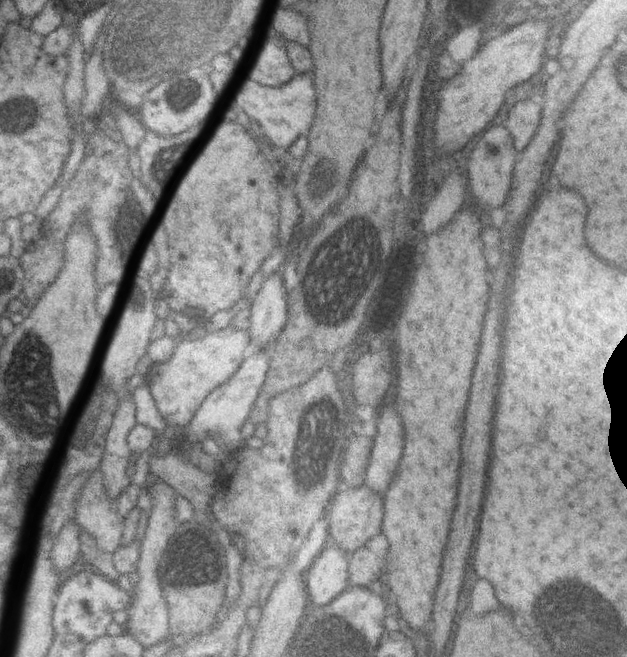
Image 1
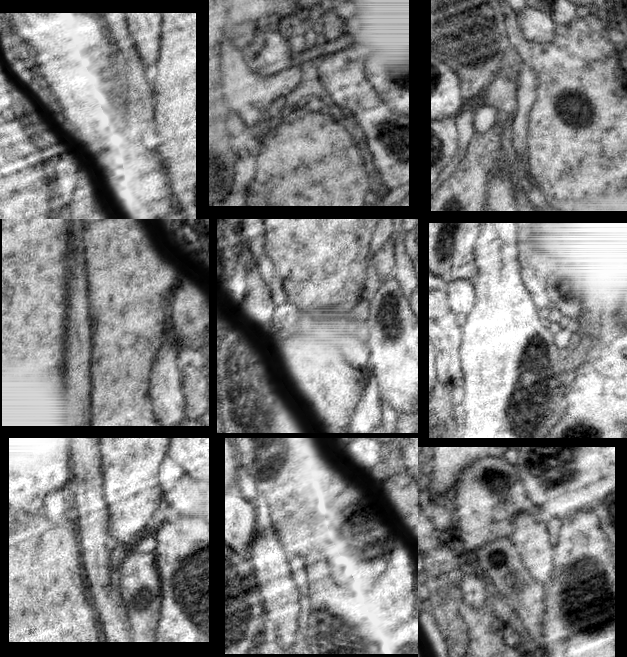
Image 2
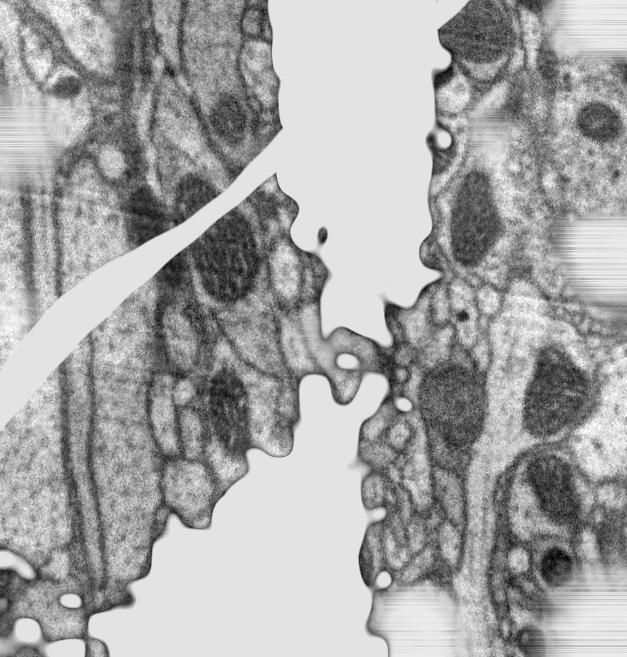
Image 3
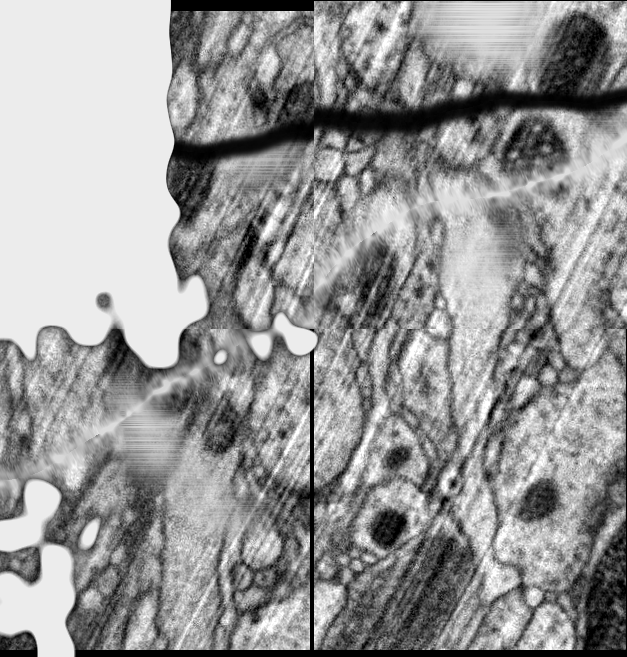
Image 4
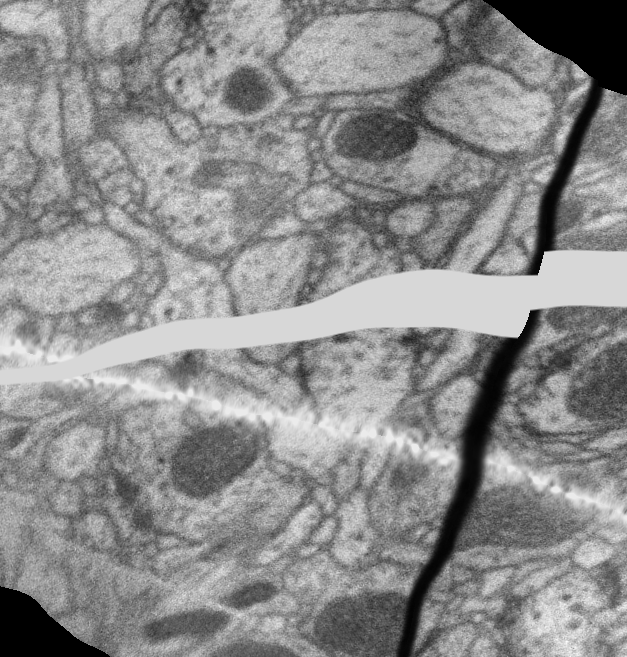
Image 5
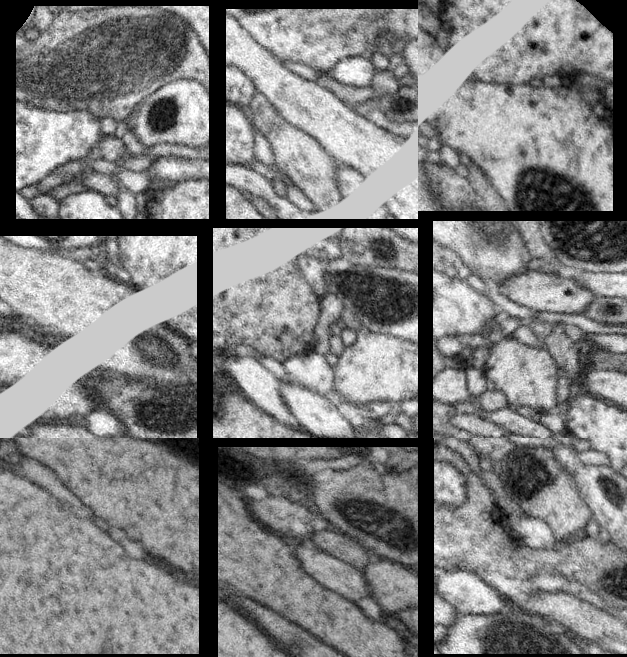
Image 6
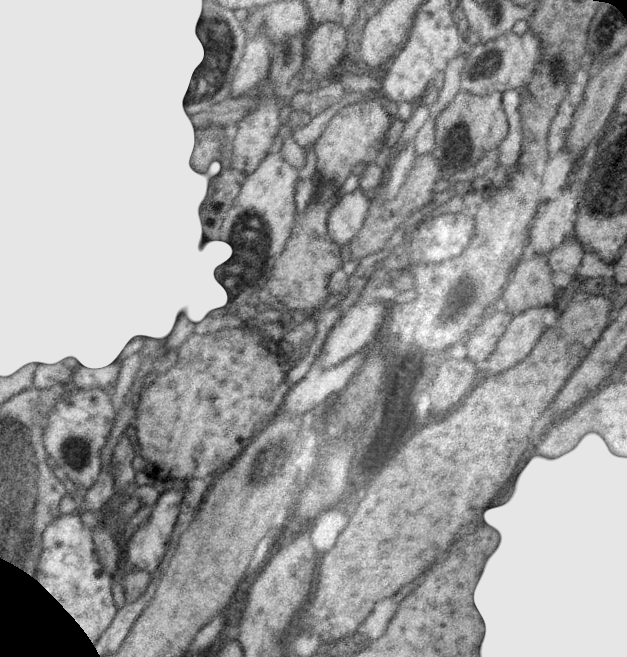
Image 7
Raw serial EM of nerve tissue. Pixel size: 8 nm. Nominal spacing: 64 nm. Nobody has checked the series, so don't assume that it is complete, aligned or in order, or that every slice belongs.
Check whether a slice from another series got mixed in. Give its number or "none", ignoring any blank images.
5

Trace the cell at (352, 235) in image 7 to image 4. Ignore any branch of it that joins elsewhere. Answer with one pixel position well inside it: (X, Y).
(328, 164)

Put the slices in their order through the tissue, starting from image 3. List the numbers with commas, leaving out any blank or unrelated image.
3, 1, 2, 4, 6, 7

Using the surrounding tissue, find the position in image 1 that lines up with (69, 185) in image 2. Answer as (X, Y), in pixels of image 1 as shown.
(491, 247)

